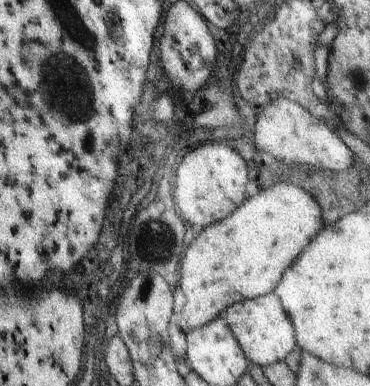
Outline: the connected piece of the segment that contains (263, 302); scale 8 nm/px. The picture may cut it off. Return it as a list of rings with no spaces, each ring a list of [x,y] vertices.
[[[271,293],[235,302],[226,307],[220,317],[224,318],[249,365],[266,366],[281,361],[296,345],[291,322],[275,295]]]

